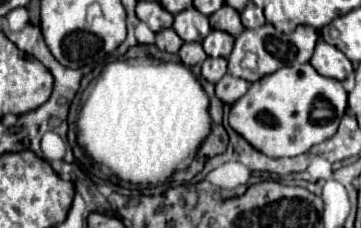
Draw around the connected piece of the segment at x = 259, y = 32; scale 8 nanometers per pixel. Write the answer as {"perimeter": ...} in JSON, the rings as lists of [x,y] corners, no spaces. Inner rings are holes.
{"perimeter":[[[263,24],[263,26],[255,28],[255,30],[243,30],[235,38],[235,48],[233,48],[231,56],[229,56],[229,74],[237,76],[237,78],[243,78],[247,82],[255,82],[255,80],[275,72],[277,68],[289,66],[293,62],[309,62],[311,56],[313,56],[313,48],[315,48],[317,40],[319,40],[319,30],[313,28],[313,26],[299,26],[291,34],[279,32],[273,24]],[[247,52],[257,54],[257,68],[255,70],[241,68],[241,60],[245,58]]]}

